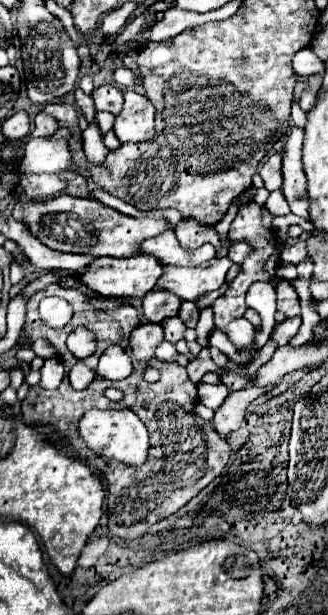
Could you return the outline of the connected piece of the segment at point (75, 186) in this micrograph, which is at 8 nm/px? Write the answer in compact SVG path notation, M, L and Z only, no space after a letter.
M62 172L60 176L68 182L68 188L66 188L68 194L80 196L80 198L90 198L90 192L86 188L86 178L82 178L82 176L74 174L74 172Z

